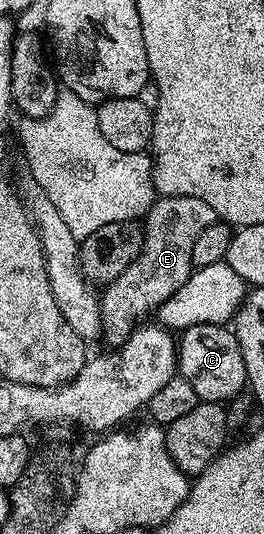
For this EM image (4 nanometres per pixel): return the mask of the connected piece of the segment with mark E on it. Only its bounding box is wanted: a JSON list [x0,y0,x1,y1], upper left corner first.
[99,197,217,346]

